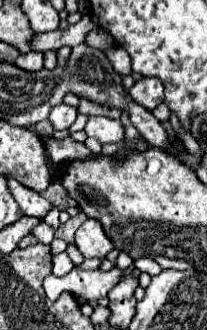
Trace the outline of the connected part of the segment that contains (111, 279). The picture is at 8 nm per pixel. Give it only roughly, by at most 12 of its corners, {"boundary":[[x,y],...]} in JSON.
{"boundary":[[83,271],[43,281],[45,295],[55,301],[69,291],[87,301],[107,293],[133,271]]}

